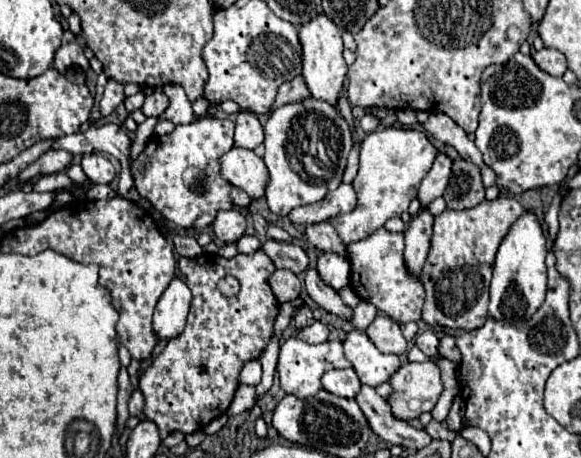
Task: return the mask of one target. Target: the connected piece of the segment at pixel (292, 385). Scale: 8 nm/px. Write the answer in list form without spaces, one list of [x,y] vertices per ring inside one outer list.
[[[286,339],[280,345],[280,359],[278,359],[278,375],[280,375],[280,385],[286,393],[296,395],[298,399],[306,399],[310,395],[316,395],[322,389],[320,377],[326,373],[326,369],[344,369],[352,367],[352,363],[344,357],[342,343],[340,341],[326,341],[320,345],[310,345],[302,343],[302,339]]]

